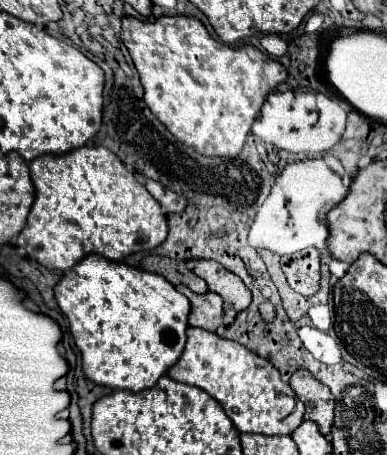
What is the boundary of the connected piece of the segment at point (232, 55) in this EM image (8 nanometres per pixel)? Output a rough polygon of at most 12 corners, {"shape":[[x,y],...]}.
{"shape":[[123,16],[149,110],[237,156],[287,70],[193,16]]}

